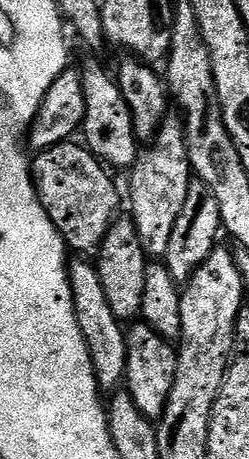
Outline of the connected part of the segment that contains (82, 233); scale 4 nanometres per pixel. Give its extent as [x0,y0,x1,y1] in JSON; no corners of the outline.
[31,141,123,257]

